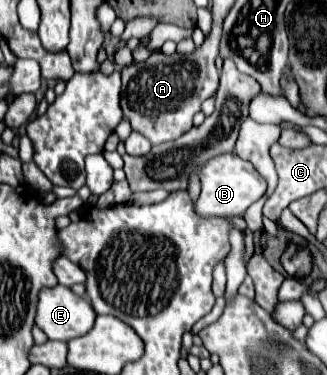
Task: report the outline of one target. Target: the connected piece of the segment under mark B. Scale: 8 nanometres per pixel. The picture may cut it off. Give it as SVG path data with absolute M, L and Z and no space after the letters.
M227 152L211 158L199 172L201 180L201 194L195 202L195 214L209 218L209 216L243 216L245 210L257 202L265 190L267 184L265 180L253 170L251 162L241 160L237 154Z

